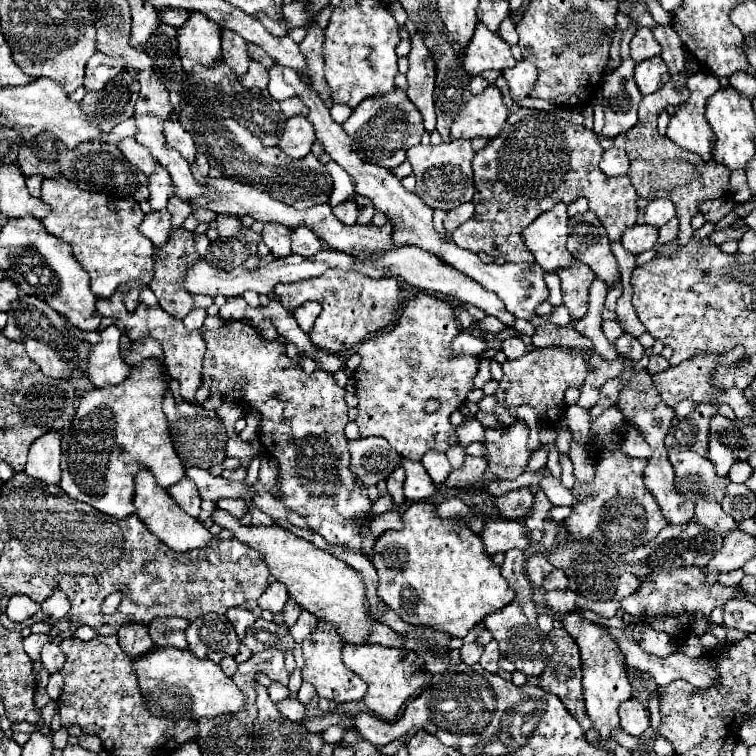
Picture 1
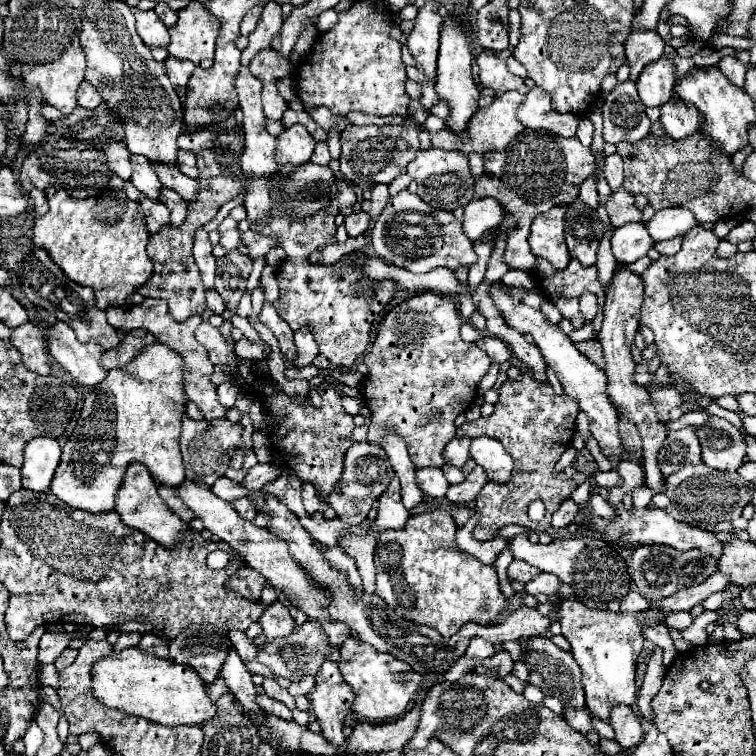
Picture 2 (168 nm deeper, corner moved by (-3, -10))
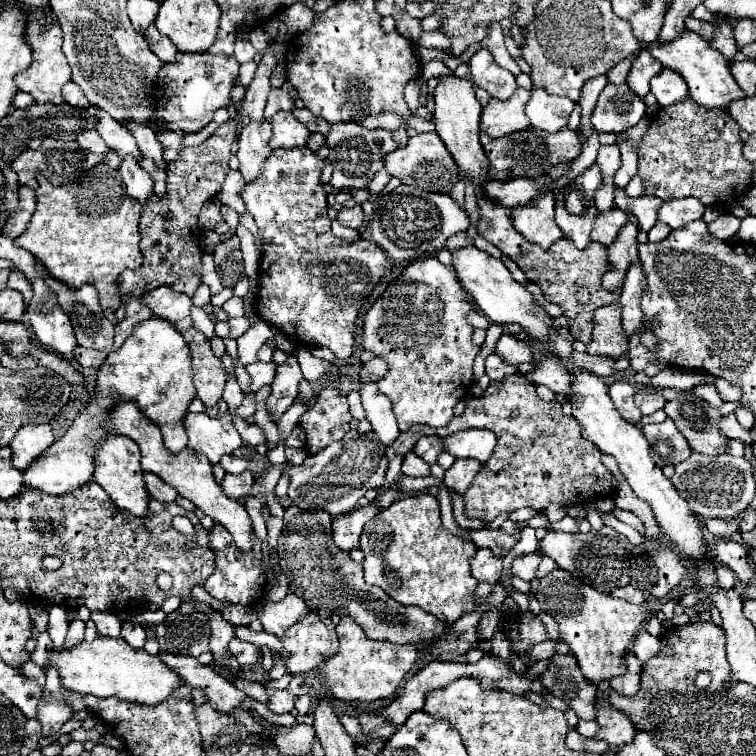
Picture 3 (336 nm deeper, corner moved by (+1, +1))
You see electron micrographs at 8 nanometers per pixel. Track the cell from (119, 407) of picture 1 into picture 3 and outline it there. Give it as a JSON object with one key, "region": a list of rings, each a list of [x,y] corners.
{"region":[[[153,316],[151,320],[135,326],[133,334],[123,346],[107,356],[97,372],[95,396],[91,396],[71,428],[61,436],[39,462],[31,464],[23,472],[23,484],[41,488],[45,494],[61,496],[71,494],[85,484],[93,482],[95,472],[95,446],[103,442],[111,432],[107,430],[107,418],[115,408],[117,400],[135,402],[145,418],[159,426],[163,444],[171,454],[179,454],[187,446],[187,434],[183,430],[183,416],[187,414],[189,402],[195,398],[195,386],[191,380],[191,358],[183,336],[163,318]]]}

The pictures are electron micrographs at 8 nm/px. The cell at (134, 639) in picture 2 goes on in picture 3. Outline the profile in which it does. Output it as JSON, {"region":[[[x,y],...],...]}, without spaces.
{"region":[[[95,612],[95,614],[91,614],[91,620],[97,624],[97,632],[101,636],[115,638],[121,632],[121,620],[115,614],[107,614],[107,612],[99,612],[97,614]]]}

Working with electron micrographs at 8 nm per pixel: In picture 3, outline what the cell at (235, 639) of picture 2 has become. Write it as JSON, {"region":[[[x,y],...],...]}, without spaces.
{"region":[[[233,638],[231,644],[229,644],[229,648],[231,648],[231,654],[239,660],[241,666],[245,666],[245,664],[251,666],[251,664],[255,664],[257,654],[259,654],[257,646],[253,646],[253,644],[249,644],[249,642],[243,642],[243,640],[239,640],[239,638]]]}

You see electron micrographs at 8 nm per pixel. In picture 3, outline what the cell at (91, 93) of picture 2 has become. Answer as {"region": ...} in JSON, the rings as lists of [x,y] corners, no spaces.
{"region":[[[67,82],[67,84],[63,86],[63,98],[65,98],[65,102],[71,104],[71,106],[79,106],[79,108],[87,108],[87,106],[89,106],[89,100],[85,98],[83,90],[81,90],[75,82]]]}

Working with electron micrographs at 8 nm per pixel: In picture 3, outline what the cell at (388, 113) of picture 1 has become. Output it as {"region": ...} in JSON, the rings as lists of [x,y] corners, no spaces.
{"region":[[[337,122],[331,124],[331,132],[327,134],[327,142],[329,146],[329,158],[327,162],[333,168],[333,176],[331,176],[331,186],[335,190],[343,190],[343,188],[367,188],[367,184],[375,178],[375,174],[385,166],[383,160],[385,156],[397,148],[397,142],[393,140],[391,132],[383,130],[383,128],[375,128],[375,130],[367,130],[357,126],[355,122]]]}

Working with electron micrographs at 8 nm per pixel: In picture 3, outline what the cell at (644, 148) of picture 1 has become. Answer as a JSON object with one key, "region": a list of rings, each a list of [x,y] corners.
{"region":[[[689,98],[679,106],[659,110],[637,150],[645,194],[661,200],[695,196],[705,206],[737,202],[755,184],[753,166],[741,154],[739,130],[739,124],[727,112],[703,112]]]}

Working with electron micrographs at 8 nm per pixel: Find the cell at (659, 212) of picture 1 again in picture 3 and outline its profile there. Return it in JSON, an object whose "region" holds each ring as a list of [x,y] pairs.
{"region":[[[673,198],[663,202],[663,206],[657,212],[657,220],[665,222],[671,228],[681,228],[693,220],[699,220],[705,212],[705,206],[695,198]]]}

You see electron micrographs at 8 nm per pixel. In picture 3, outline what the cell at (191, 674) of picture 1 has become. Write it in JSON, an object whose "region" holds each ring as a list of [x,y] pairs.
{"region":[[[97,636],[93,642],[81,642],[75,648],[55,648],[49,666],[55,666],[61,676],[61,684],[67,690],[79,694],[93,694],[99,698],[117,696],[119,700],[143,704],[143,706],[159,706],[169,696],[175,694],[183,686],[181,676],[161,662],[159,654],[149,654],[145,650],[131,648],[123,638],[105,638]]]}

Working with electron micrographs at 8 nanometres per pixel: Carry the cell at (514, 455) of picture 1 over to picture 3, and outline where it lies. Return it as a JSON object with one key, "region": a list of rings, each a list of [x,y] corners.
{"region":[[[471,428],[443,438],[443,446],[455,458],[475,458],[485,464],[497,446],[497,438],[491,430]]]}

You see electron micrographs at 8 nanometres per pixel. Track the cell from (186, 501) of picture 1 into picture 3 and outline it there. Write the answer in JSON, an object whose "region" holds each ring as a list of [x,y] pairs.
{"region":[[[147,472],[143,478],[145,478],[145,486],[147,486],[147,492],[151,494],[151,498],[155,498],[163,504],[171,504],[171,502],[177,500],[179,494],[169,484],[165,484],[157,474]]]}

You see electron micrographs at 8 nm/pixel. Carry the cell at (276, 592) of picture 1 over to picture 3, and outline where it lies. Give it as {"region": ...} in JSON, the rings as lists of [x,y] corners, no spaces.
{"region":[[[287,594],[281,602],[267,602],[259,610],[259,620],[261,620],[265,632],[275,634],[275,636],[283,636],[283,632],[289,626],[293,626],[307,612],[309,612],[309,608],[299,596]]]}

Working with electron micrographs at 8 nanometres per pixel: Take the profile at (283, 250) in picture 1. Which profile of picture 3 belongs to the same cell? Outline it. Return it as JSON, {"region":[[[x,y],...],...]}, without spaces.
{"region":[[[251,120],[247,126],[243,126],[239,134],[239,150],[237,158],[241,162],[239,170],[243,174],[245,184],[253,184],[263,170],[263,164],[271,156],[273,148],[269,146],[273,132],[273,124],[269,120]]]}

